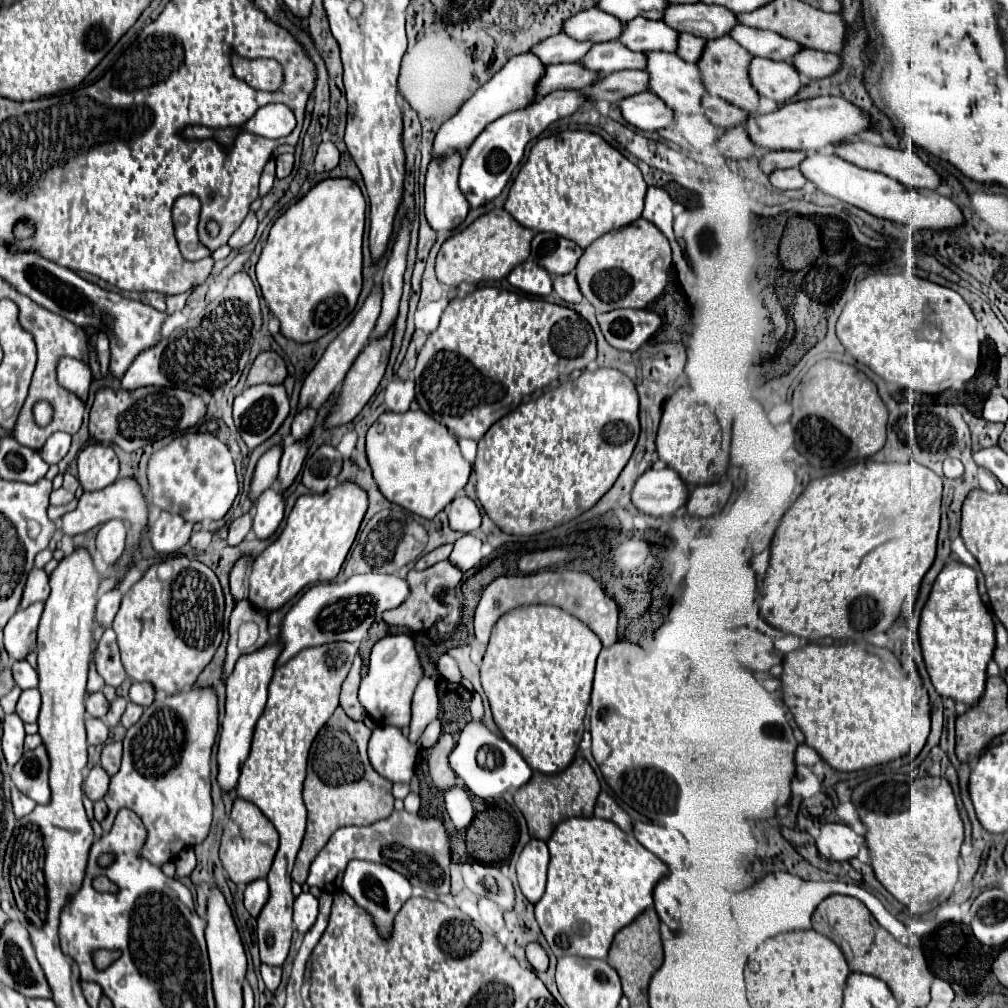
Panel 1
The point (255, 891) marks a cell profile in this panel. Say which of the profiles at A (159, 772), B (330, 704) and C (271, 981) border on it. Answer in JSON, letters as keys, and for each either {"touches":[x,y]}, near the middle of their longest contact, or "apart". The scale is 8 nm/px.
{"A":"apart","B":{"touches":[268,899]},"C":"apart"}

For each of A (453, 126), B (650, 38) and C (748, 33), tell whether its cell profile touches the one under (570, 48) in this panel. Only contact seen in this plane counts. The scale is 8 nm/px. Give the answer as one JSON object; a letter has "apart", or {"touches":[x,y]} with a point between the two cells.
{"A":{"touches":[538,58]},"B":"apart","C":"apart"}

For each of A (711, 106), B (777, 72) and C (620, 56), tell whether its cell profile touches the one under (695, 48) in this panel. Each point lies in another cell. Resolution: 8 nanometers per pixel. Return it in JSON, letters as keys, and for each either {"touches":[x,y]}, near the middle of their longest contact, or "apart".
{"A":"apart","B":"apart","C":"apart"}

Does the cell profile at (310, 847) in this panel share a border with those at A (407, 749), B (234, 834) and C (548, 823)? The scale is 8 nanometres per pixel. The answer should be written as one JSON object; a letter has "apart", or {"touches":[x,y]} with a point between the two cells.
{"A":{"touches":[371,764]},"B":"apart","C":"apart"}

